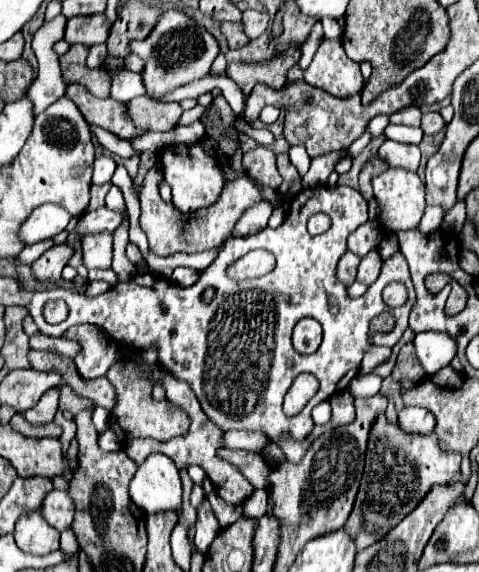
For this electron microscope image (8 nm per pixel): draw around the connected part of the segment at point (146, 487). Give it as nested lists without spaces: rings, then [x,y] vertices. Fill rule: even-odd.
[[[152,453],[130,481],[130,497],[146,513],[162,509],[180,511],[182,485],[174,461],[164,453]]]

